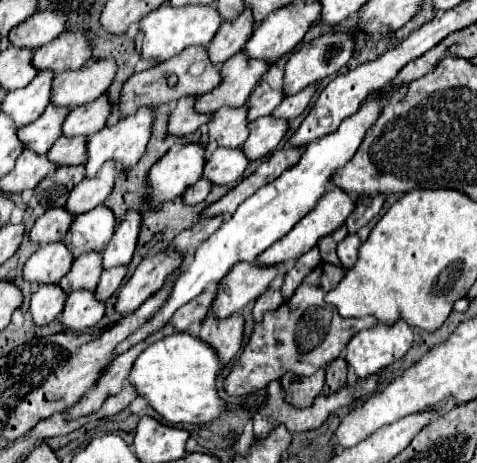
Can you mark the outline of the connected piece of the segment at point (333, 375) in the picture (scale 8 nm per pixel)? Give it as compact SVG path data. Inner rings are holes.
M340 356L336 360L332 360L326 368L326 386L324 386L324 394L336 392L338 388L342 388L346 384L346 372L348 372L348 362Z

